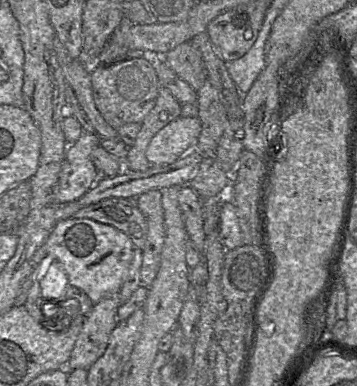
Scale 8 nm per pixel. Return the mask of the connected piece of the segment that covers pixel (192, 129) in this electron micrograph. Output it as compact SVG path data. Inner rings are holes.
M180 116L151 139L146 158L151 165L168 165L195 149L202 126L198 117Z

